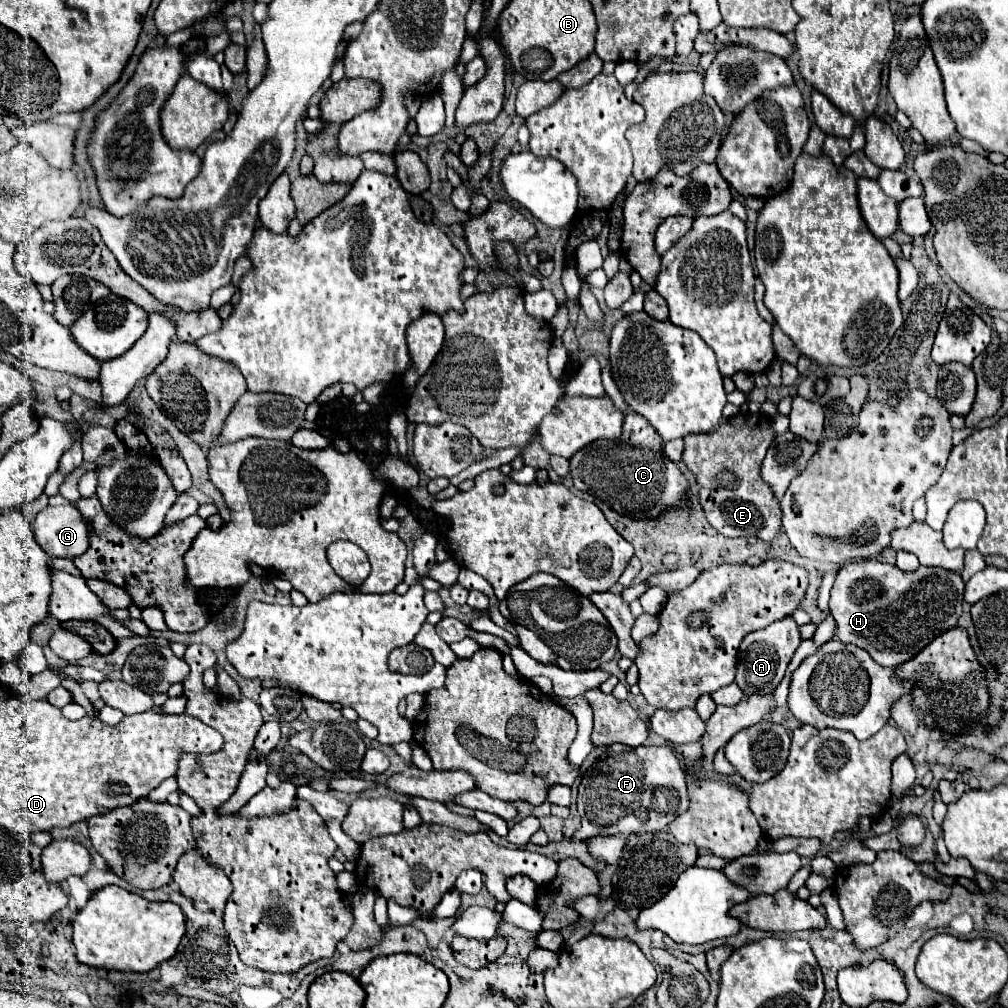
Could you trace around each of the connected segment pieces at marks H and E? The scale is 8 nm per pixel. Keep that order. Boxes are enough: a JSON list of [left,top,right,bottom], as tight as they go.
[[830,559,964,667],[684,413,782,541]]

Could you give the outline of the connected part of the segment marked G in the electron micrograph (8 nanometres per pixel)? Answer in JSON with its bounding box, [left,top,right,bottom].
[34,505,90,557]

